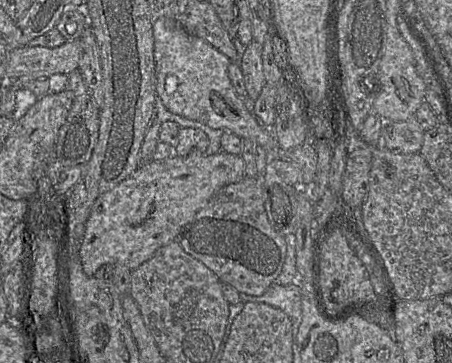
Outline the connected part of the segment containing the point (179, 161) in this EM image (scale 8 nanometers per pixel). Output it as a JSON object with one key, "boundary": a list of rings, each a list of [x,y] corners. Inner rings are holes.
{"boundary":[[[222,150],[213,155],[193,151],[186,156],[175,155],[141,164],[130,176],[101,194],[94,202],[79,251],[84,273],[89,277],[94,276],[105,264],[124,265],[131,270],[138,268],[160,247],[175,241],[183,227],[223,186],[239,182],[244,176],[245,162],[241,155]]]}

